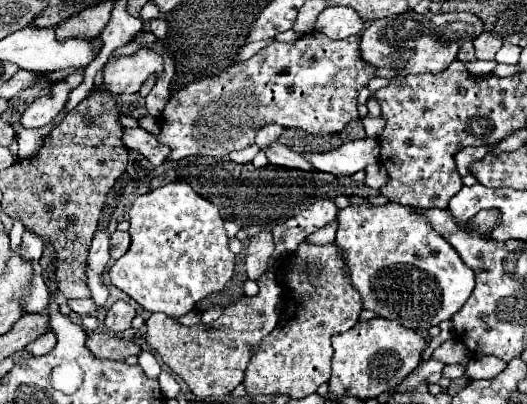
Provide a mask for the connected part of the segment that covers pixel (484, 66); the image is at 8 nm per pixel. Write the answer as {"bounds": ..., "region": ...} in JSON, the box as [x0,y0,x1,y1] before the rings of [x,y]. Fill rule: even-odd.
{"bounds":[464,60,496,76],"region":[[[474,60],[474,62],[468,62],[468,64],[464,64],[466,66],[466,72],[470,74],[470,76],[486,76],[494,66],[496,66],[496,62],[492,60],[492,62],[480,62],[480,60]]]}

